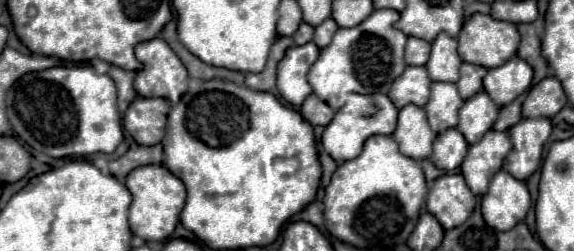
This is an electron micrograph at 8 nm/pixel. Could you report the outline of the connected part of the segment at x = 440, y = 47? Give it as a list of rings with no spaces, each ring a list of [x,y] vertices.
[[[441,32],[441,36],[437,36],[437,40],[433,40],[431,58],[425,68],[427,68],[431,80],[457,82],[461,62],[463,60],[457,54],[457,38],[445,36],[445,32]]]

